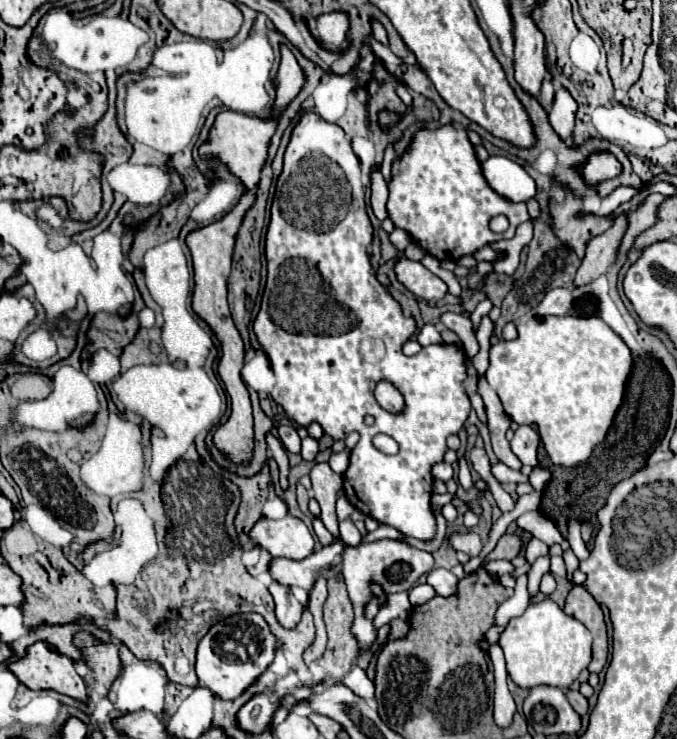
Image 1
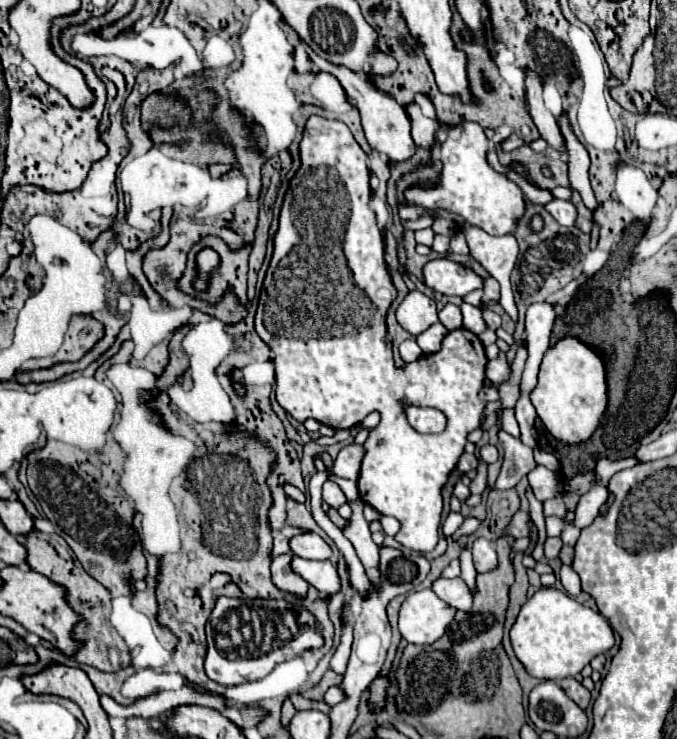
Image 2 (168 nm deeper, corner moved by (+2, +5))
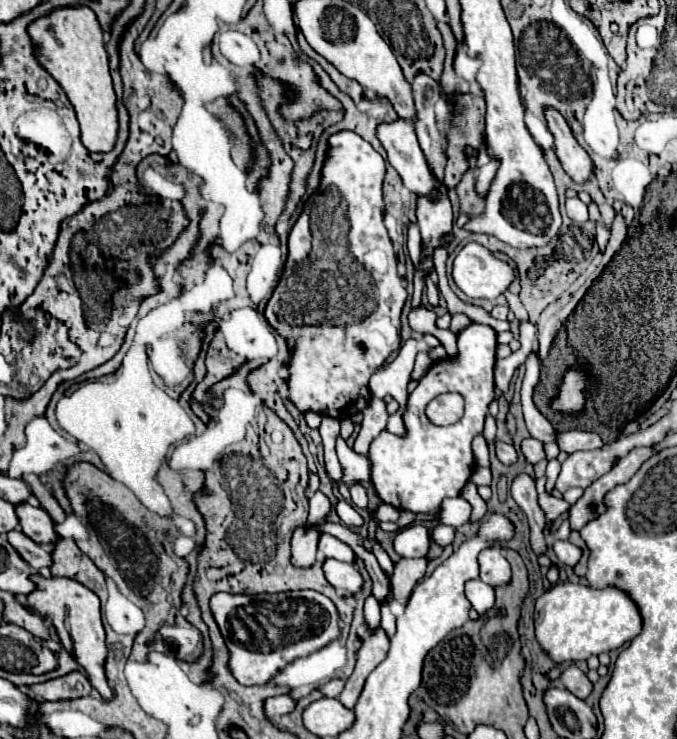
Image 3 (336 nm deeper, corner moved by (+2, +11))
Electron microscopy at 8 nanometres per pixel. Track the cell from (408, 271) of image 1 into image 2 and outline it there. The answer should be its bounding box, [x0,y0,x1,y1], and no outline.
[424,258,484,298]

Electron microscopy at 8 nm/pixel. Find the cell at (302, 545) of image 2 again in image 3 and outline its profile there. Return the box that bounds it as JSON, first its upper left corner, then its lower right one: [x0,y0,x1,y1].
[318,534,354,562]

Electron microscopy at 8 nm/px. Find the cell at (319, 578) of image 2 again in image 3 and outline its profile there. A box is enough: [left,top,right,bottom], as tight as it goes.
[322,558,362,596]

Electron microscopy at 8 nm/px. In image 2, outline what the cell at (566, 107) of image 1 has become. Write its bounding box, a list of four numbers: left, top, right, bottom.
[558,114,598,212]

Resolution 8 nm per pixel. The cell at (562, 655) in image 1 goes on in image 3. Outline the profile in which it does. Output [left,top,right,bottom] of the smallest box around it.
[534,582,642,662]

